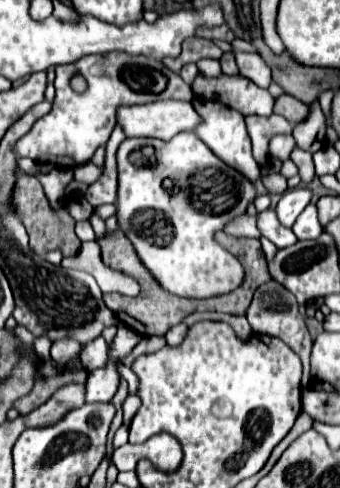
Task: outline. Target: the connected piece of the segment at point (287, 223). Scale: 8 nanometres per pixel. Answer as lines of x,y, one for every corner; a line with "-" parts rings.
308,189
286,191
276,205
276,215
278,215
280,223
284,227
292,227
296,221
296,215
300,215
308,203
310,203
310,191

